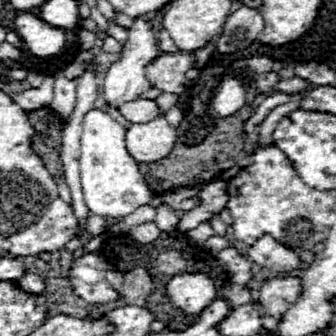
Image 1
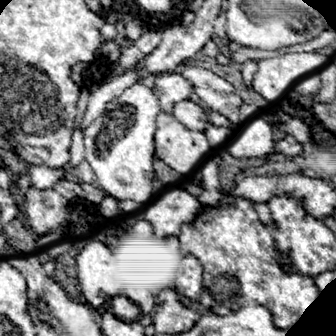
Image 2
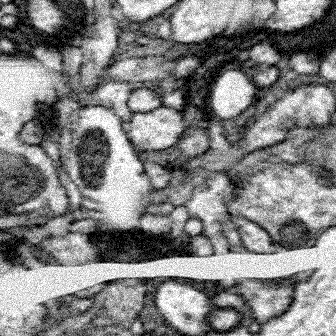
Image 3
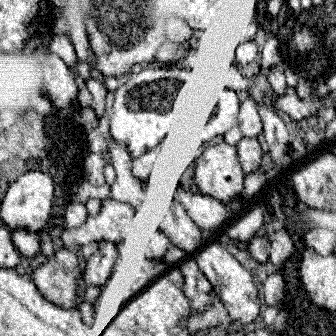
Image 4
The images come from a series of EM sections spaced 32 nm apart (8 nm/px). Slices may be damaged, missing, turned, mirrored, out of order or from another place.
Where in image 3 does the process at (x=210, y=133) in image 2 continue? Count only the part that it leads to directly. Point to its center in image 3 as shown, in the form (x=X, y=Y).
(x=176, y=99)

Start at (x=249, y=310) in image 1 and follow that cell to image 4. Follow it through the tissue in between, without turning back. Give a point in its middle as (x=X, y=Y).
(x=2, y=252)

